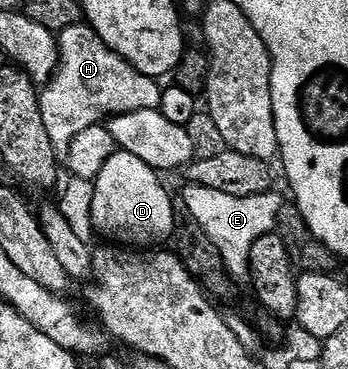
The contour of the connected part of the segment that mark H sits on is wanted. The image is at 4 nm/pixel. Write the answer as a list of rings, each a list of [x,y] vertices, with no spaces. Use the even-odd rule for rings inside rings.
[[[80,24],[73,28],[65,28],[57,36],[59,39],[59,67],[51,81],[42,87],[39,95],[39,107],[41,108],[41,120],[45,124],[45,132],[49,132],[49,140],[53,140],[55,153],[66,156],[73,140],[85,132],[85,128],[100,125],[104,120],[110,119],[117,114],[128,114],[129,112],[141,112],[142,110],[158,110],[161,104],[161,96],[164,87],[158,81],[133,68],[117,52],[113,52],[97,36],[93,27]]]

